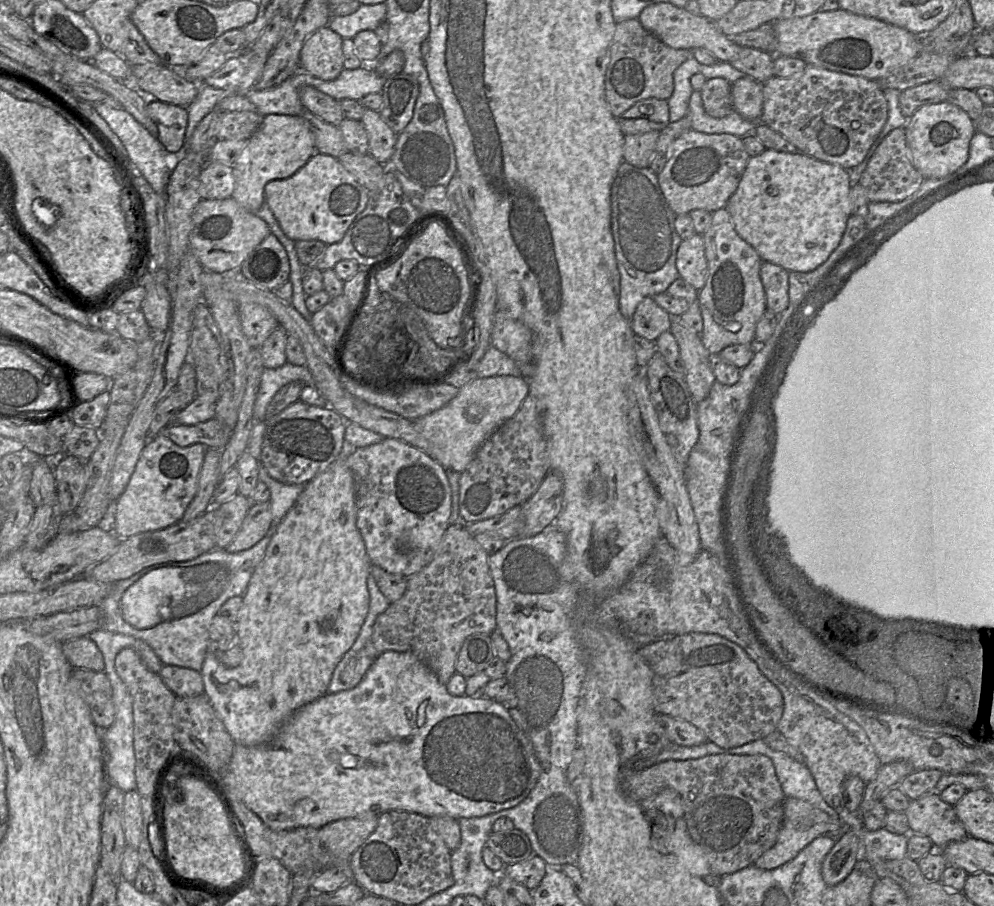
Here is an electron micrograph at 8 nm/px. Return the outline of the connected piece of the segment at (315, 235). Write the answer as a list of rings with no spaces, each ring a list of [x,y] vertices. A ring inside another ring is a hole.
[[[315,152],[291,177],[268,182],[264,187],[264,197],[266,205],[289,239],[318,240],[331,245],[343,239],[355,217],[365,209],[369,192],[337,158]]]

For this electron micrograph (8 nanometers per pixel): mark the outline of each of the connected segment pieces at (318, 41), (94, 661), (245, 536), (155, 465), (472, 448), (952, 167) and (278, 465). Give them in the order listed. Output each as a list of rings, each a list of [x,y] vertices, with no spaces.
[[[328,25],[315,31],[301,49],[299,71],[325,81],[336,79],[344,69],[342,41]]]
[[[88,636],[71,639],[62,644],[62,651],[73,668],[104,671],[101,651]]]
[[[270,501],[253,503],[238,533],[224,549],[228,552],[239,552],[249,549],[265,536],[271,522],[272,512]]]
[[[158,434],[141,452],[124,492],[116,500],[114,534],[120,539],[170,527],[182,516],[195,496],[205,452],[203,444],[180,447]]]
[[[522,377],[474,378],[441,409],[414,420],[416,429],[431,444],[431,458],[446,470],[462,473],[471,464],[482,444],[519,410],[529,394],[529,381]]]
[[[948,101],[920,107],[905,125],[906,141],[913,166],[928,179],[943,178],[964,165],[976,124],[968,114]]]
[[[298,400],[265,425],[261,459],[268,474],[279,482],[306,485],[345,453],[342,416],[330,406],[317,407]]]

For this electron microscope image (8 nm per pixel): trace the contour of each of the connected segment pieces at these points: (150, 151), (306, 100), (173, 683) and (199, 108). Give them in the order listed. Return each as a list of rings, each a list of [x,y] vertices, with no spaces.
[[[92,103],[97,113],[106,121],[110,129],[117,135],[125,147],[129,158],[138,167],[144,178],[157,193],[164,193],[173,162],[177,157],[165,150],[158,138],[153,137],[148,130],[130,113],[120,108],[113,108],[108,103]]]
[[[303,86],[299,97],[305,110],[327,123],[338,126],[344,119],[339,102],[312,86]]]
[[[163,665],[158,674],[176,697],[195,697],[204,694],[204,682],[200,671]]]
[[[203,83],[199,84],[199,91],[194,101],[186,109],[188,123],[185,131],[185,143],[191,137],[196,126],[212,110],[217,108],[218,103],[226,97],[235,95],[235,92],[213,88]]]

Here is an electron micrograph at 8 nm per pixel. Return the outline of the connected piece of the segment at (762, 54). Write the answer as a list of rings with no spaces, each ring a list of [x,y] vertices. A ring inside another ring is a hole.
[[[741,47],[738,58],[730,64],[758,82],[774,77],[773,74],[774,54],[751,47]]]

